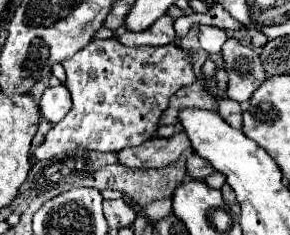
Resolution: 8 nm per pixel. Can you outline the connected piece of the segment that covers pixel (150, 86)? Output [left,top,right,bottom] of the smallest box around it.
[33,38,199,160]

